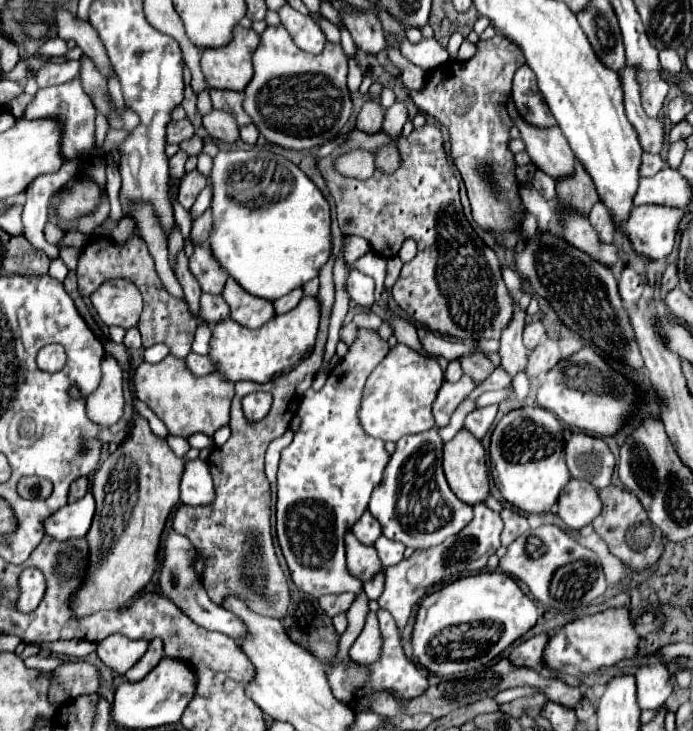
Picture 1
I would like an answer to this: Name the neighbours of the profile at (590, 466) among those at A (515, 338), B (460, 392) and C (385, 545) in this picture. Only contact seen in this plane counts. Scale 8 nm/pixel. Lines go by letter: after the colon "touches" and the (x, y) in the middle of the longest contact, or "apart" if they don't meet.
A: apart
B: apart
C: apart

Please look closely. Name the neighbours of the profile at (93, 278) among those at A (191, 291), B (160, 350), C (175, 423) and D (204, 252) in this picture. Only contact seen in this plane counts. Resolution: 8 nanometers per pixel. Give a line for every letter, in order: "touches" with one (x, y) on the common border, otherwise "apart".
A: touches (190, 310)
B: touches (158, 343)
C: touches (176, 356)
D: apart

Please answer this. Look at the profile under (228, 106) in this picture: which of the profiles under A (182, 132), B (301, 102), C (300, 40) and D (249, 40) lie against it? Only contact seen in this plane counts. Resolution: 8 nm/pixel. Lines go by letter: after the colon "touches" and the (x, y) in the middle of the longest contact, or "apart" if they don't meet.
A: apart
B: touches (244, 109)
C: apart
D: touches (227, 89)

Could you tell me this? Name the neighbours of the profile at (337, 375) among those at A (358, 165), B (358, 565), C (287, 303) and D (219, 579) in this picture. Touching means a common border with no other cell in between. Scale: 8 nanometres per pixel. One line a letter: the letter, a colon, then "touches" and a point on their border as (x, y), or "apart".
A: apart
B: touches (346, 560)
C: apart
D: touches (299, 404)

